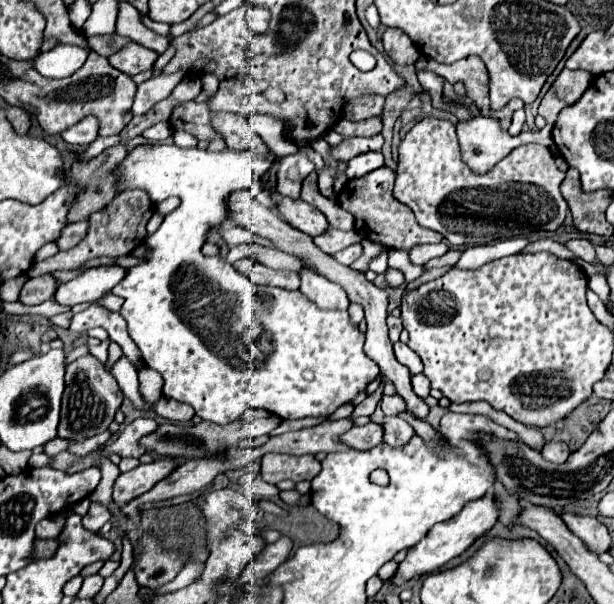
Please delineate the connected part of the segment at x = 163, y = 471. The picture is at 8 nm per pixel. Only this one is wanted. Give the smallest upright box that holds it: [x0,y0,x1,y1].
[113,458,177,506]

